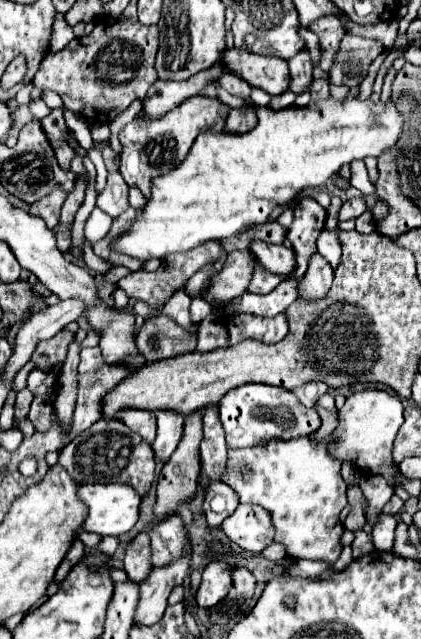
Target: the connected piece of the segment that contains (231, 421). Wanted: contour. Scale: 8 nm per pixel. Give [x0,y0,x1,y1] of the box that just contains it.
[219,384,321,448]

